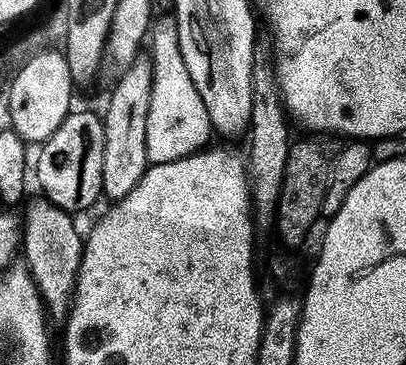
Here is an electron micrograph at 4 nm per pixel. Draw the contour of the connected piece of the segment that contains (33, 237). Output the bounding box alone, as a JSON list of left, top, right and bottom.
[20,197,84,320]

